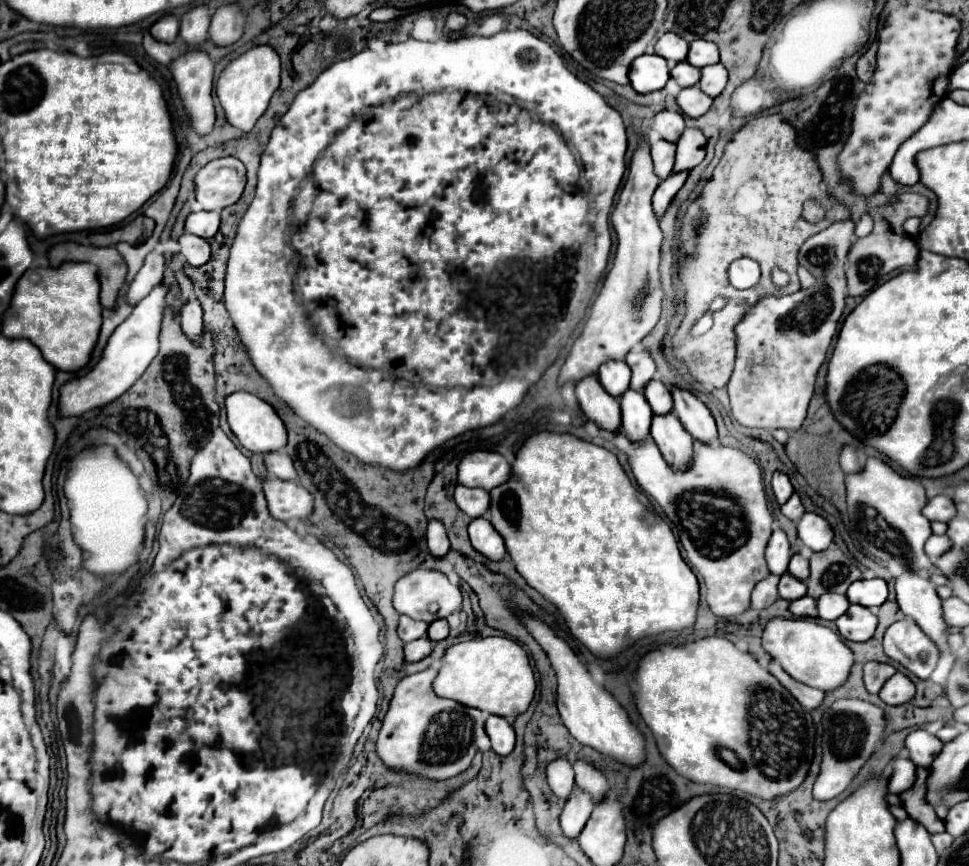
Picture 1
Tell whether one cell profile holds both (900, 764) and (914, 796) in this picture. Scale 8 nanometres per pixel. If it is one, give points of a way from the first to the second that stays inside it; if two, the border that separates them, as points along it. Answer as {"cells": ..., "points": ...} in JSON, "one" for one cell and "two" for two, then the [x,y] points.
{"cells":"two","points":[[898,795],[898,792],[906,791],[906,788],[909,788],[914,783],[914,778],[916,776],[916,766]]}

